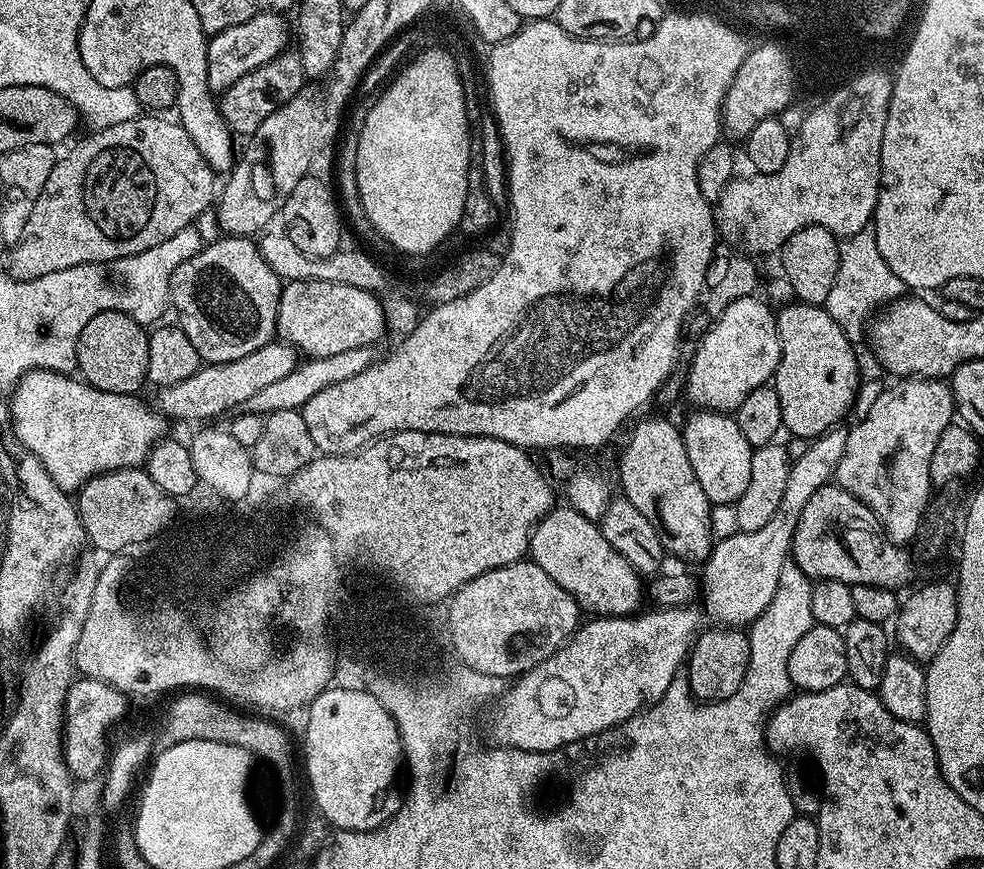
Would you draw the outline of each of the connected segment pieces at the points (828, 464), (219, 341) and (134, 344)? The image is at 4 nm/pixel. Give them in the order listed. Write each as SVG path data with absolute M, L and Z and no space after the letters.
M844 426L831 428L829 432L815 437L807 445L805 453L789 463L786 490L770 522L758 530L738 531L725 540L713 543L711 554L702 564L702 600L704 596L704 612L708 615L709 625L748 626L758 619L766 606L770 606L774 590L778 588L778 574L790 558L798 518L806 502L810 502L814 490L833 479L838 458L842 458L842 450L846 448L847 437L848 428Z
M221 235L219 238L205 243L194 258L182 262L178 270L174 270L170 290L172 291L171 307L176 308L178 327L190 338L194 350L198 350L204 364L225 364L238 358L246 358L246 354L254 354L262 346L273 343L276 336L276 311L280 301L282 281L260 256L255 239L246 236Z
M106 310L102 314L94 314L82 334L78 334L76 347L76 366L84 383L114 394L139 393L148 379L148 363L150 362L149 333L145 325L134 322L125 312Z

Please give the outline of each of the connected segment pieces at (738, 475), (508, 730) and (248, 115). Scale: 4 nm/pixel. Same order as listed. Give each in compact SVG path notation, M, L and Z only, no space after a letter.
M692 410L688 421L682 424L686 454L694 466L694 478L706 493L712 505L734 505L746 493L750 483L750 466L753 449L742 430L738 430L735 415L726 412Z
M695 607L661 608L631 616L601 616L581 623L580 627L555 654L547 656L515 681L499 697L496 736L501 745L527 752L559 753L559 748L596 736L607 728L623 726L645 706L662 699L670 682L677 679L694 637L701 631Z
M285 50L280 52L270 62L258 66L258 70L250 70L250 74L242 74L234 86L219 93L218 107L221 118L229 131L237 137L249 138L265 122L276 108L290 102L301 89L305 87L306 77L302 70L299 51Z

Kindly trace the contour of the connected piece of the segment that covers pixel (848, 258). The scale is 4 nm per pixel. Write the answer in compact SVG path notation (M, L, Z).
M865 230L847 237L840 245L840 265L838 278L834 278L834 287L830 290L830 298L826 298L823 307L827 308L830 318L842 326L849 340L859 341L866 332L866 325L874 314L905 295L906 289L902 278L886 266L886 258L878 251L876 233Z

